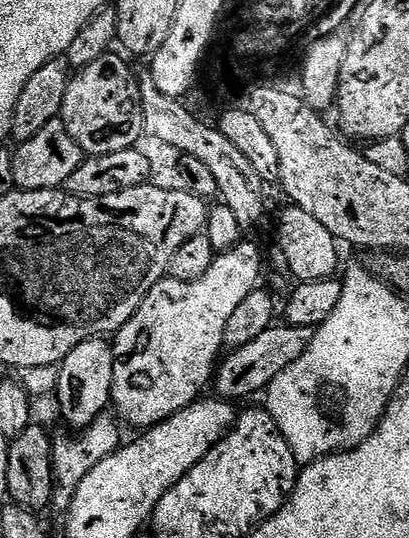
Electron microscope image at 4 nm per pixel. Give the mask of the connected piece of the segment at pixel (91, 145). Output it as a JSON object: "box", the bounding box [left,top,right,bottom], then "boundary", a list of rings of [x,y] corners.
{"box":[60,52,145,156],"boundary":[[[108,52],[72,75],[60,117],[82,151],[93,156],[127,150],[138,145],[145,130],[141,94],[135,71],[114,52]]]}

